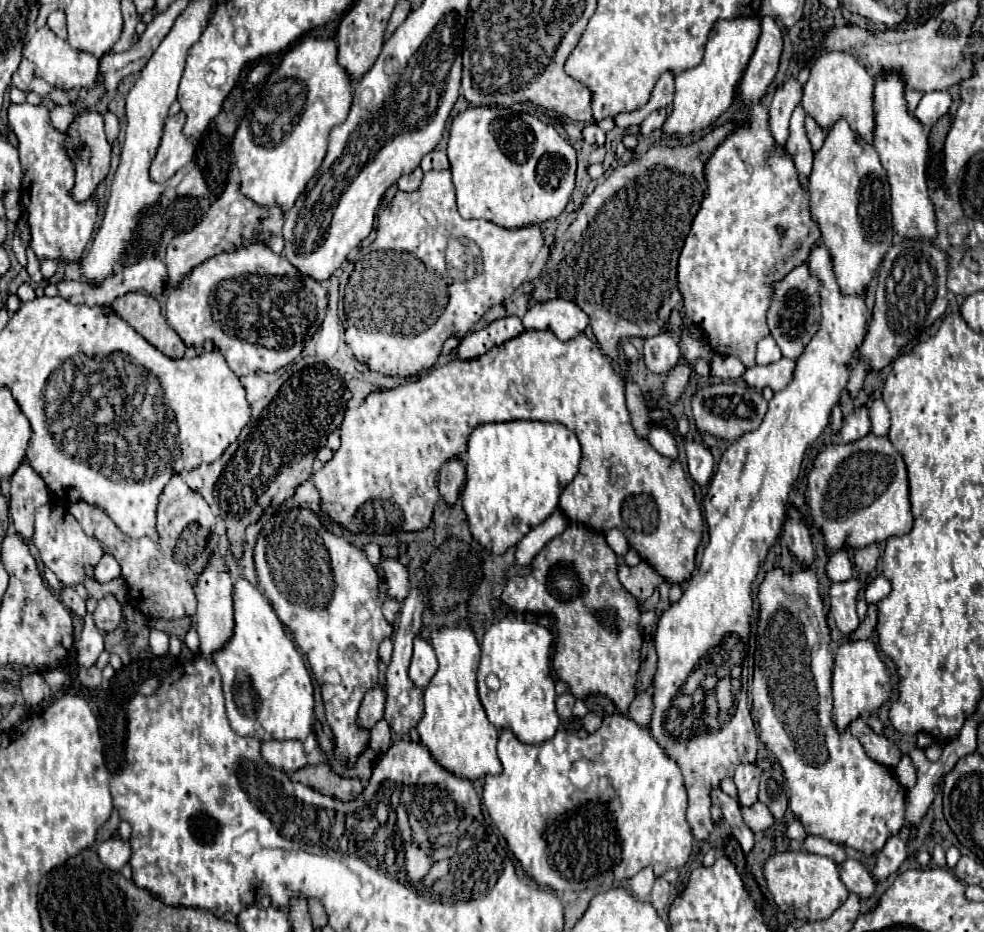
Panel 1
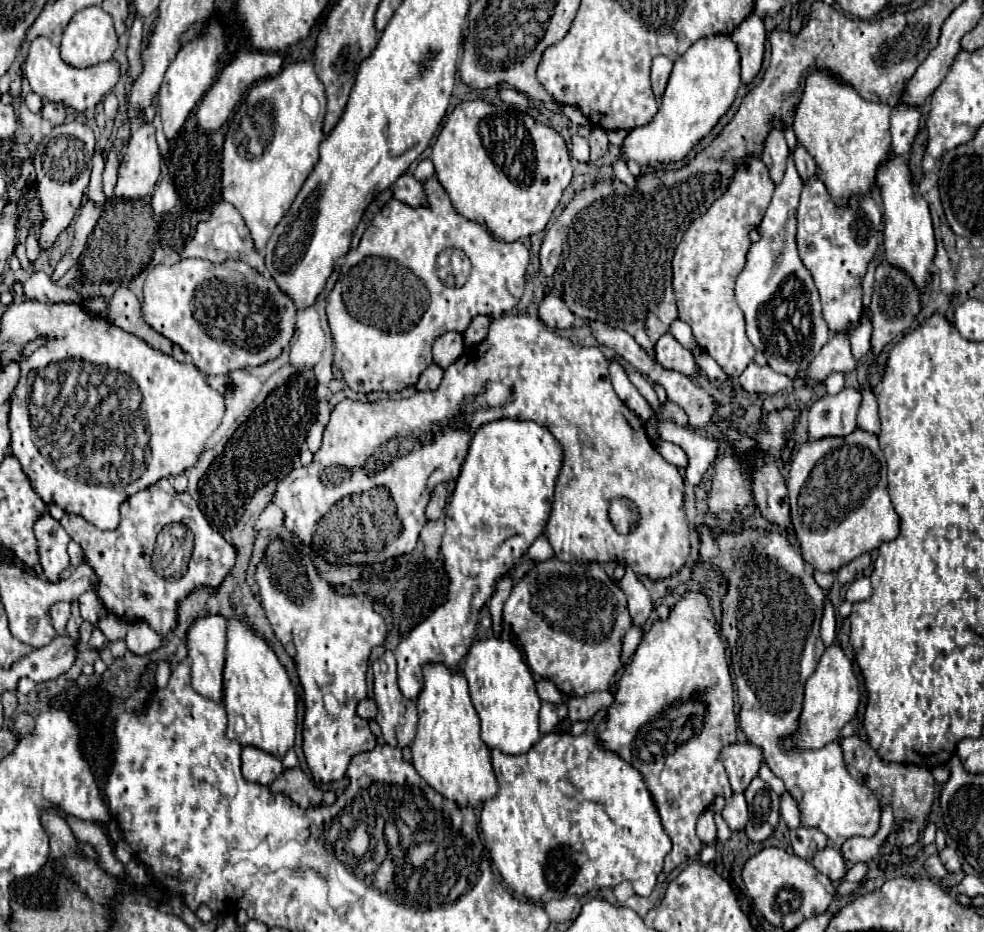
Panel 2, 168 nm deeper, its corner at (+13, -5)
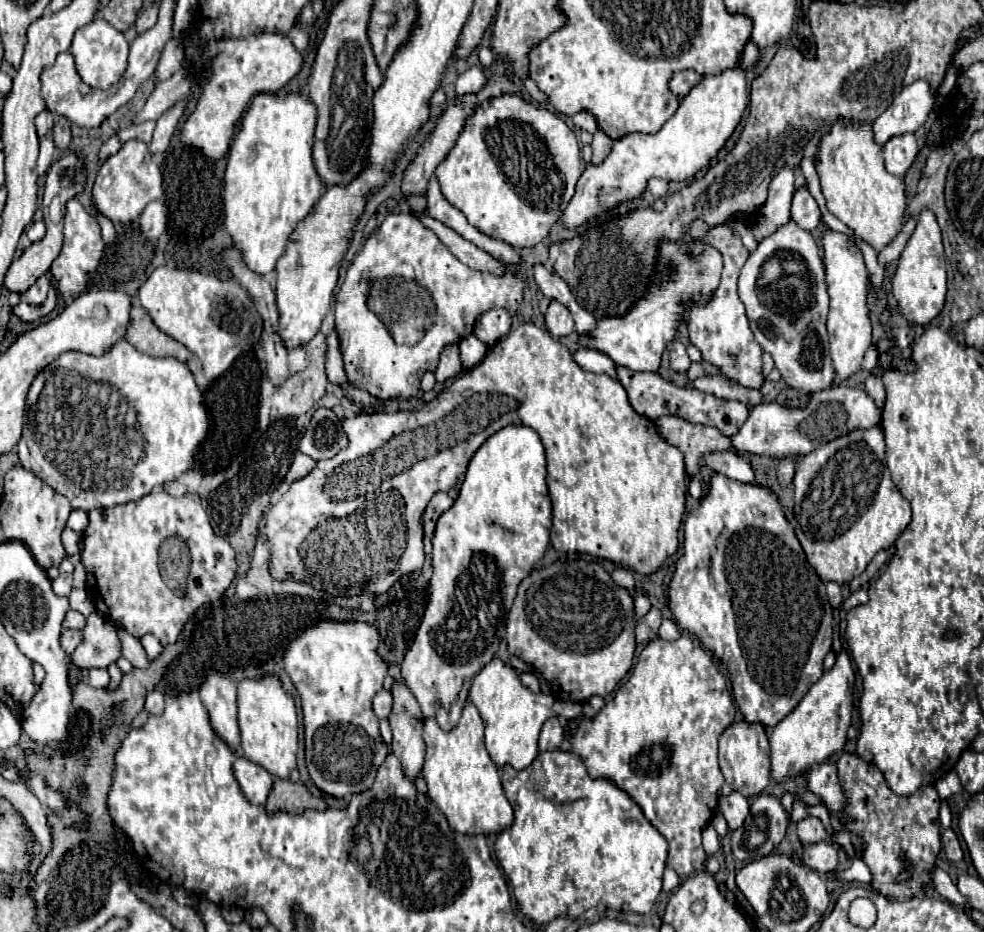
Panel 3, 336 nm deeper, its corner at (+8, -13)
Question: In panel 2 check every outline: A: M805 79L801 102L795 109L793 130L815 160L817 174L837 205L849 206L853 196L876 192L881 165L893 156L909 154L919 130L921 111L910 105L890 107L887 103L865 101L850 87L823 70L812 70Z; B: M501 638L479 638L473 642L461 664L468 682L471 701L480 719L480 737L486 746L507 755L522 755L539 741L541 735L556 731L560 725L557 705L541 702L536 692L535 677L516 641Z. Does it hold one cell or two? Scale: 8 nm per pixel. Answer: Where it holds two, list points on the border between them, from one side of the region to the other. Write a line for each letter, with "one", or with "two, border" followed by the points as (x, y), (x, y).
A: two, border (893, 108), (888, 129), (893, 155)
B: two, border (541, 702), (538, 709), (538, 729), (541, 734)

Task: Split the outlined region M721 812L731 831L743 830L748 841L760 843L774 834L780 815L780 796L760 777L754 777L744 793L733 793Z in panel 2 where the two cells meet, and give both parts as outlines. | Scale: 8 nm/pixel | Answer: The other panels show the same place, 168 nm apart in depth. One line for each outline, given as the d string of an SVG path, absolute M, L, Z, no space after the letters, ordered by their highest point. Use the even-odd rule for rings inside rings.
M754 777L744 791L749 818L743 831L748 841L760 843L774 834L780 815L780 796L760 777Z
M733 793L725 802L724 810L721 812L724 822L733 832L743 830L749 818L748 806L744 793Z

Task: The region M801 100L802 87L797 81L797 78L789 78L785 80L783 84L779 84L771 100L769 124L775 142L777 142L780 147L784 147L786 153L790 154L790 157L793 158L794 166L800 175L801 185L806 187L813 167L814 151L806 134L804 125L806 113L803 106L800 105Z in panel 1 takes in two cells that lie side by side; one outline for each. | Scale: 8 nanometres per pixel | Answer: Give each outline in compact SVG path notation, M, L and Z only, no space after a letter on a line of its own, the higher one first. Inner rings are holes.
M789 78L779 84L769 108L770 130L780 147L784 147L789 135L789 121L795 107L802 100L802 87L797 78Z
M798 105L792 112L789 121L789 135L784 145L786 153L793 158L794 166L799 173L801 185L806 187L811 169L813 167L814 151L807 137L804 121L806 118L805 109Z

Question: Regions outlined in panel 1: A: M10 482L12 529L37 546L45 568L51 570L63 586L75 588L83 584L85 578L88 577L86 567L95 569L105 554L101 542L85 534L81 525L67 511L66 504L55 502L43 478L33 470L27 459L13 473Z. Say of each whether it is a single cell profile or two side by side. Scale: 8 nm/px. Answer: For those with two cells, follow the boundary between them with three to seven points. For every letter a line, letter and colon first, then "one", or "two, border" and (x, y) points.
A: two, border (53, 500), (43, 504), (34, 513), (31, 539)

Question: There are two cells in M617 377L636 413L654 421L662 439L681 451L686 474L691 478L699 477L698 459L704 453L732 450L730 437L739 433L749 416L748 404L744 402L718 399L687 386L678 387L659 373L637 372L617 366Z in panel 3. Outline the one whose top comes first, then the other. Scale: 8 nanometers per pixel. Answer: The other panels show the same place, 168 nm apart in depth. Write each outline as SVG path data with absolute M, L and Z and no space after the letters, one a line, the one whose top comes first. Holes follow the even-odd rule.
M617 366L618 381L627 392L629 403L638 415L655 421L661 416L682 417L689 423L715 427L723 436L730 438L739 433L749 416L748 404L737 400L718 399L714 395L706 395L690 387L678 387L672 381L667 381L659 373L637 372L628 367Z
M661 416L655 425L662 439L677 447L684 456L686 474L691 478L699 477L698 459L704 453L730 451L730 438L726 438L715 427L705 427L689 423L682 417Z

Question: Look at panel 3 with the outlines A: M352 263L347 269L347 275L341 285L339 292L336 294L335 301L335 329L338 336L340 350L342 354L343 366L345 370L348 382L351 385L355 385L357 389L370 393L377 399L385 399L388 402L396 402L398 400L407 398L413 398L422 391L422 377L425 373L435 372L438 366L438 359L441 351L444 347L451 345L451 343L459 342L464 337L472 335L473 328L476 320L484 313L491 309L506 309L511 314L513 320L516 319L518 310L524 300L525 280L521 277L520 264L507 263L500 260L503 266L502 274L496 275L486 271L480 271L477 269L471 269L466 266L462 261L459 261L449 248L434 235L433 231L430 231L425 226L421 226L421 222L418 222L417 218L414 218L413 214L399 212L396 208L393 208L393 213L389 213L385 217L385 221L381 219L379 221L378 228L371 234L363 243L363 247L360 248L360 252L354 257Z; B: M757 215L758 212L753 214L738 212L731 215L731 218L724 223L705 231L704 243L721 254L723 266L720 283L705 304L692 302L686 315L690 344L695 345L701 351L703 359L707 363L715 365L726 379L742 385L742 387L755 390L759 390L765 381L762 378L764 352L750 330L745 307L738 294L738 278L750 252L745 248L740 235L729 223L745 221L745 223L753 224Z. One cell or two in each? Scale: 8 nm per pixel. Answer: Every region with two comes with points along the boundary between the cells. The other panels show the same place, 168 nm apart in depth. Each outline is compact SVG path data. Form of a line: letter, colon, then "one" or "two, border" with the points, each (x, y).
A: one
B: one

